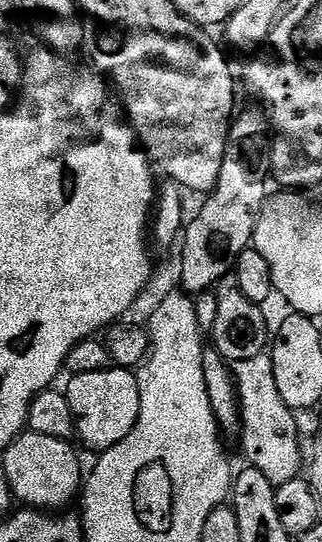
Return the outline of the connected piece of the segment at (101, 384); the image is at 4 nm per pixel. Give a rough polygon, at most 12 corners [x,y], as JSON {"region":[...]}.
{"region":[[133,371],[70,376],[77,439],[116,446],[136,426]]}

